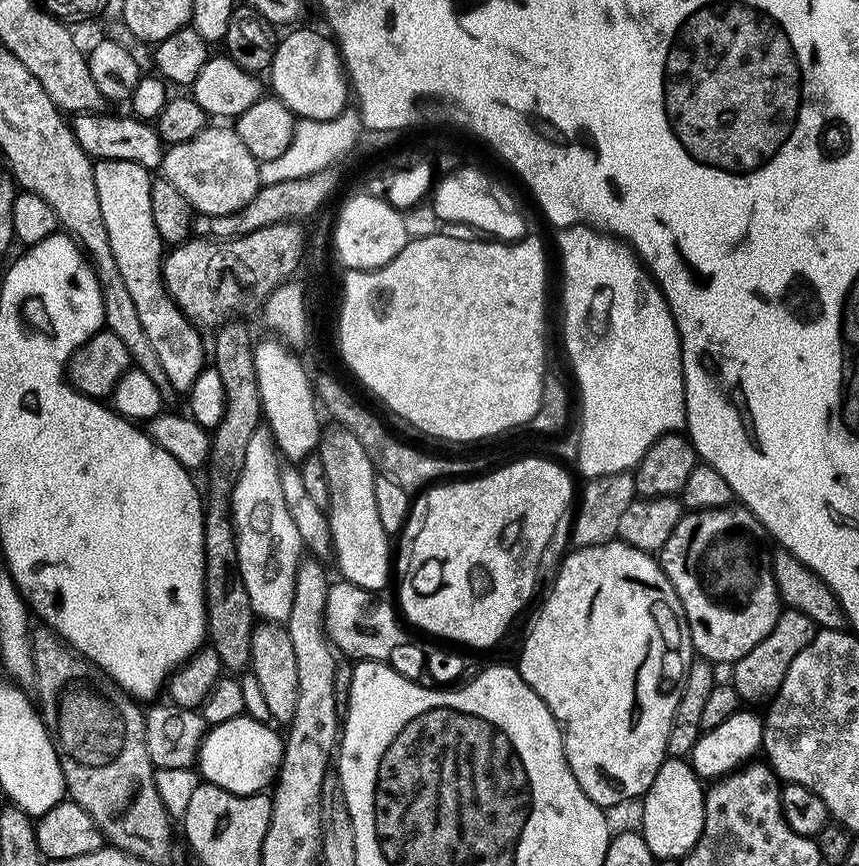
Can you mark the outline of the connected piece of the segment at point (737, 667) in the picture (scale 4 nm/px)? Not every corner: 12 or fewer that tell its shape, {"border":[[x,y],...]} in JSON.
{"border":[[789,607],[746,658],[732,688],[748,703],[771,701],[790,662],[818,625]]}

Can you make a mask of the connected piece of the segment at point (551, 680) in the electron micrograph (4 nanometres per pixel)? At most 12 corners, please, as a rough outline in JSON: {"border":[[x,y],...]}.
{"border":[[655,555],[561,559],[520,677],[586,798],[639,801],[692,636]]}

